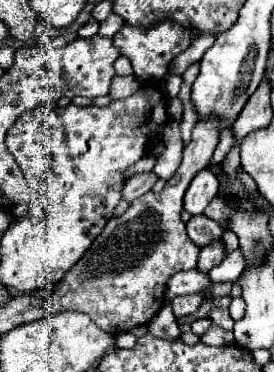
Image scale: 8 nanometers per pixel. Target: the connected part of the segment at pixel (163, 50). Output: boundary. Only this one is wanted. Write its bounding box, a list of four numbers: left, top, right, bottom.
[113,22,191,82]

